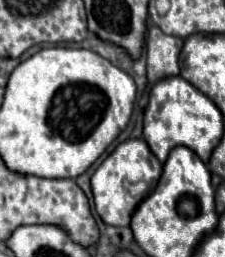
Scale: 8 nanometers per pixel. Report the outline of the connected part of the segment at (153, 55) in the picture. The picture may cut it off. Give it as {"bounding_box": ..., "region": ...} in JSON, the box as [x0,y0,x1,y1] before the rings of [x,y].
{"bounding_box":[147,25,183,85],"region":[[[155,25],[147,31],[147,79],[149,85],[155,81],[179,75],[179,53],[183,47],[181,37],[165,35]]]}

